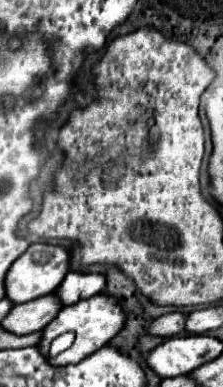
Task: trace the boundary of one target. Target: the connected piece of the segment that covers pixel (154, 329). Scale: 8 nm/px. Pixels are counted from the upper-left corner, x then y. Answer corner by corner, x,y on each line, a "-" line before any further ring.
170,312
170,314
164,314
158,320
154,320
150,324
148,332
154,336
162,336
162,338
178,336
178,334
184,334
184,322
186,322
184,312

